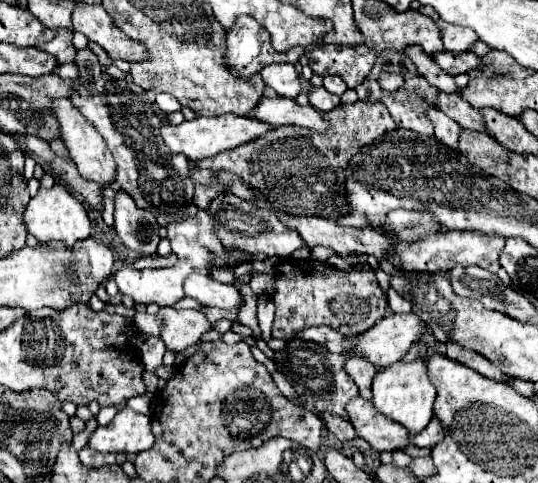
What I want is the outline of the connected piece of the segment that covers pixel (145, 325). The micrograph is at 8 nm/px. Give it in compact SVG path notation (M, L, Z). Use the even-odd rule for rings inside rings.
M137 312L133 316L133 322L141 332L145 332L149 336L159 336L163 330L163 318L159 314L139 314Z

